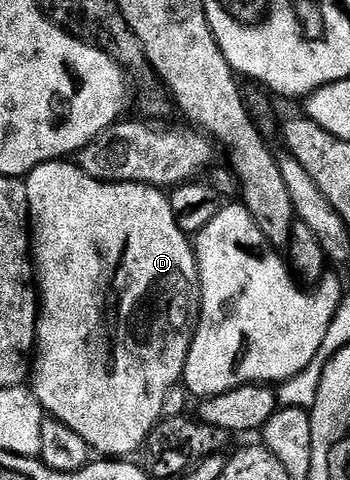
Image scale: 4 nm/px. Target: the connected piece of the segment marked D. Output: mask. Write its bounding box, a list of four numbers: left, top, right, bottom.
[23,160,200,458]

